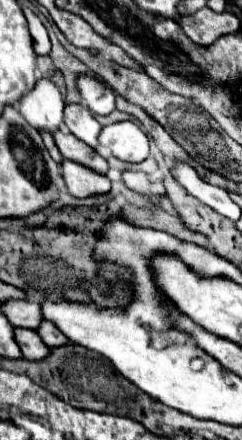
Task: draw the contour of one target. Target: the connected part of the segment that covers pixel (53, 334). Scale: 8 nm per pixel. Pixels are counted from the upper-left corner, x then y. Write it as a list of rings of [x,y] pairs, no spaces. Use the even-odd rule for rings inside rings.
[[[41,320],[39,328],[37,328],[35,332],[41,336],[41,340],[43,340],[47,346],[63,346],[63,344],[69,344],[69,340],[57,330],[57,326],[53,326],[53,324],[47,322],[47,320]]]

